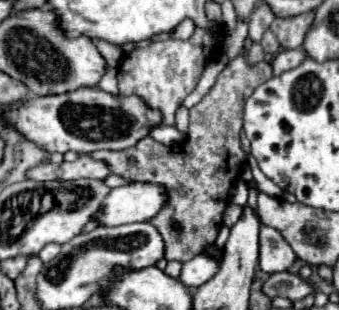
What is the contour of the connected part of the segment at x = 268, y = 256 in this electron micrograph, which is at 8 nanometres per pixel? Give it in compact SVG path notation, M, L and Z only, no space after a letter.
M260 227L260 269L264 273L288 271L296 261L292 247L286 239L272 227Z

